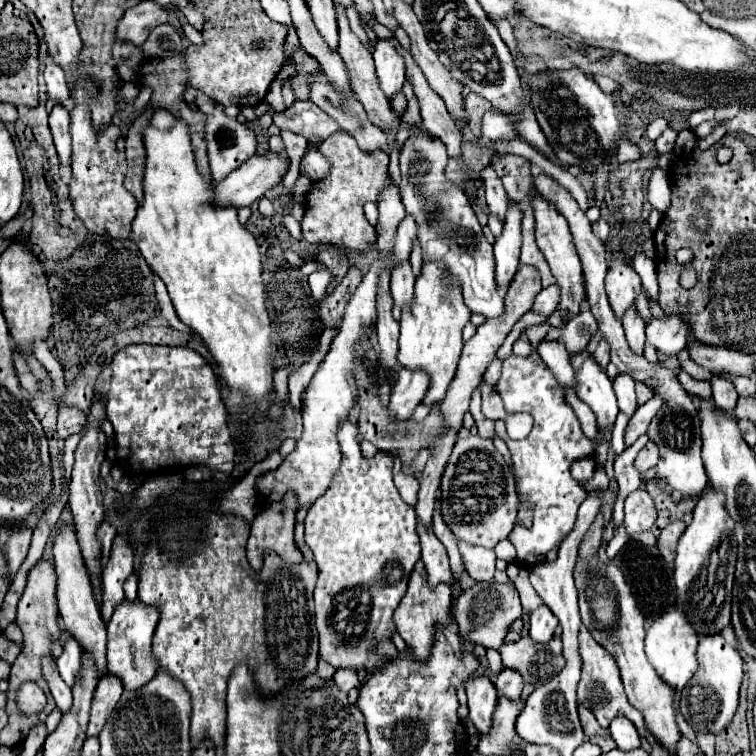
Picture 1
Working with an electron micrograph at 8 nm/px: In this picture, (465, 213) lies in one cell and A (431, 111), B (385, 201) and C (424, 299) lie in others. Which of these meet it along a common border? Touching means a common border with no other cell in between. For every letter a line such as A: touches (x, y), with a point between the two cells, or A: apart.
A: touches (440, 139)
B: touches (401, 200)
C: touches (463, 299)

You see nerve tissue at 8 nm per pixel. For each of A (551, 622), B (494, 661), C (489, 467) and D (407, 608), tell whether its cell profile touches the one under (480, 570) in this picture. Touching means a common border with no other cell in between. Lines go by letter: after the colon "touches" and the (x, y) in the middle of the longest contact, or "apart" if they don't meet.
A: apart
B: apart
C: touches (476, 544)
D: apart

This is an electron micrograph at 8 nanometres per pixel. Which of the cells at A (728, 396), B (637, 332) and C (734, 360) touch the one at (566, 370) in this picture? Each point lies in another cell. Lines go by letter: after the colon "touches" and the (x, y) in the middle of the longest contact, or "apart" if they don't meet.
A: apart
B: apart
C: apart

